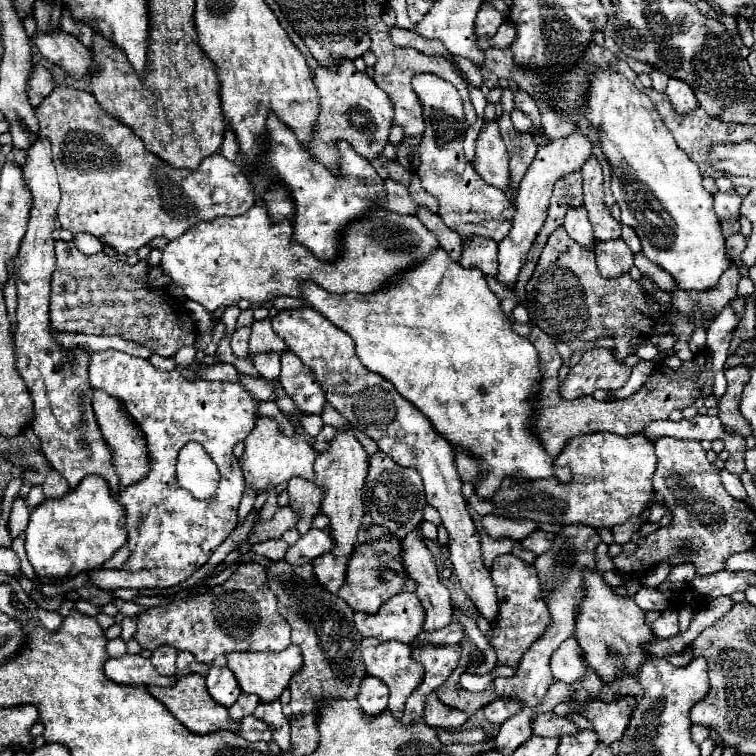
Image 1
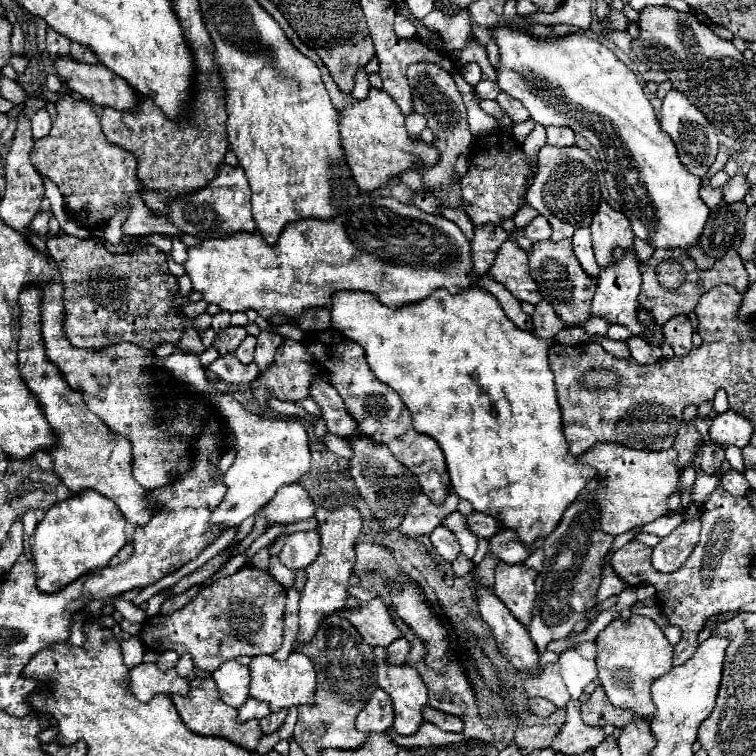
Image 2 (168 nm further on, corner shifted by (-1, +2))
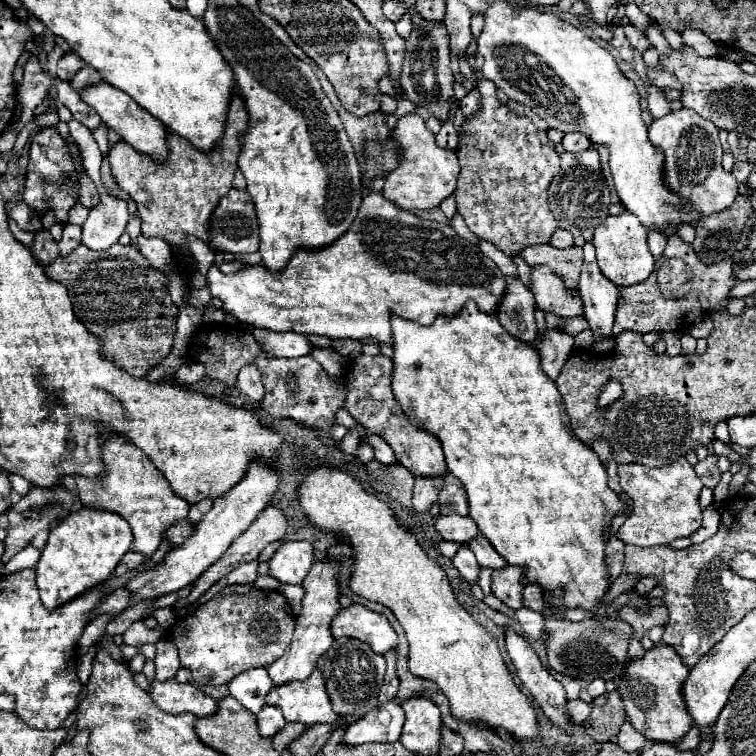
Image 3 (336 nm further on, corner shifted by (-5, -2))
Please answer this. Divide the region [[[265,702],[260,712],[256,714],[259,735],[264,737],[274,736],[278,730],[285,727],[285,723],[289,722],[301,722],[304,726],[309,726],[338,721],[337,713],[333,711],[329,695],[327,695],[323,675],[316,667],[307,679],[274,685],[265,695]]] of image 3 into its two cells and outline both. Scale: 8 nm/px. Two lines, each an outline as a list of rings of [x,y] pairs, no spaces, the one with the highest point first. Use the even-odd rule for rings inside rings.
[[[316,667],[307,679],[274,685],[265,695],[265,702],[279,708],[286,723],[301,722],[309,726],[338,721],[323,675]]]
[[[265,703],[260,712],[256,714],[256,724],[259,735],[264,737],[272,737],[278,730],[285,727],[285,717],[281,710],[275,706],[270,706]]]

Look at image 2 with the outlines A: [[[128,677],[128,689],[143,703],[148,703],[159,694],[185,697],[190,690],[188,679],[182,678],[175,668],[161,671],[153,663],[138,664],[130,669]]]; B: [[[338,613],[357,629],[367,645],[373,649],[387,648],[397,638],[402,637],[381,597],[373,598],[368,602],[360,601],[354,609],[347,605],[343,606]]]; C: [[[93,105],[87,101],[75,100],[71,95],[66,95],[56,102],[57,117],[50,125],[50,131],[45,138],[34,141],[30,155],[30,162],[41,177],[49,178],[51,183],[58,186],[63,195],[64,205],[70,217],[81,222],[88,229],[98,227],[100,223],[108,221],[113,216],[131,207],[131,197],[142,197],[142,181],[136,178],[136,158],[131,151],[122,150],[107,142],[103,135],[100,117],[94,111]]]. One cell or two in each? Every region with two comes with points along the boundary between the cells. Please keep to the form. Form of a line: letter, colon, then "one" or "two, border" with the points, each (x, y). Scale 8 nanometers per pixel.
A: one
B: one
C: one

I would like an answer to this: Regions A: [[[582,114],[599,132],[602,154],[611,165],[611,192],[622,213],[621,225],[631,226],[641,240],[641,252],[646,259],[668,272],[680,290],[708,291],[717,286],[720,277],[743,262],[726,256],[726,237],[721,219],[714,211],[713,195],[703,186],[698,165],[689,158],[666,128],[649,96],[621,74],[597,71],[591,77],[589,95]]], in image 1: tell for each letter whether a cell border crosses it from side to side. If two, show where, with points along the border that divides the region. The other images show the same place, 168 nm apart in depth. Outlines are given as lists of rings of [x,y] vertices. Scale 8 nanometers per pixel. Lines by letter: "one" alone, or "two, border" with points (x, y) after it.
A: one

